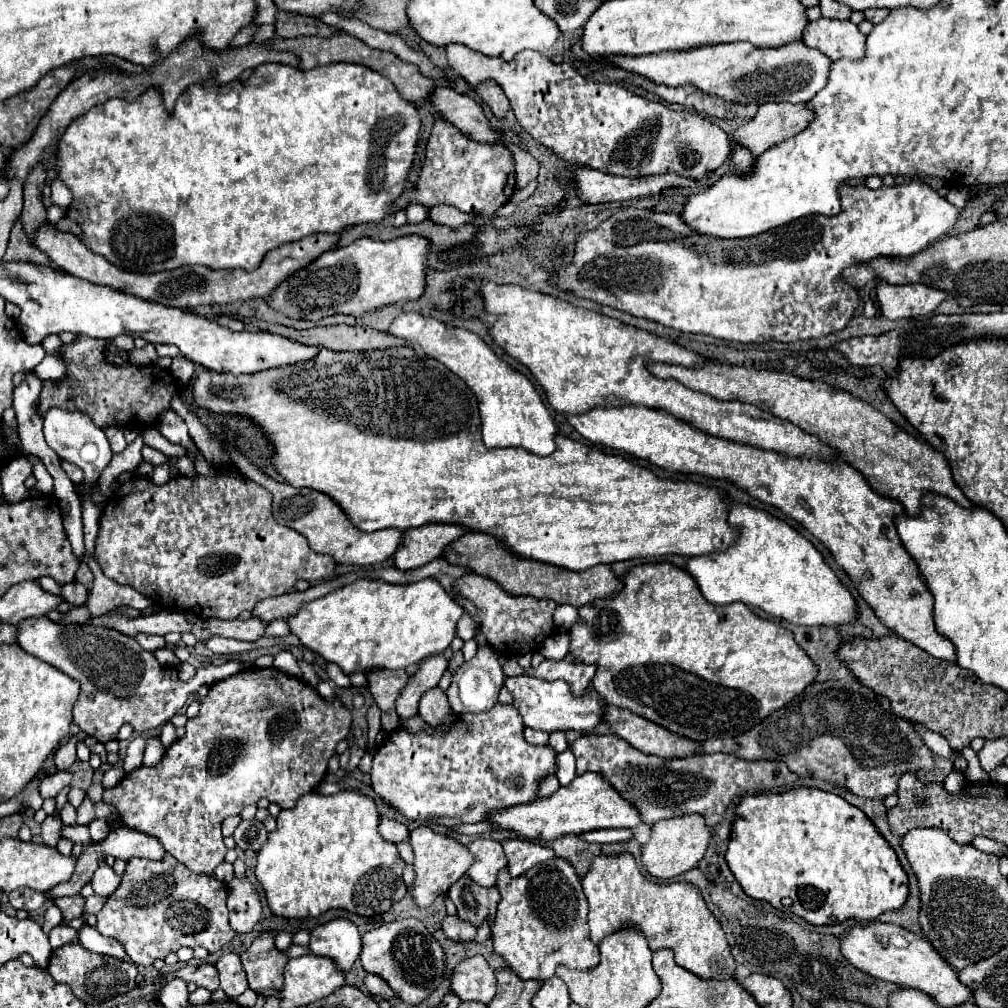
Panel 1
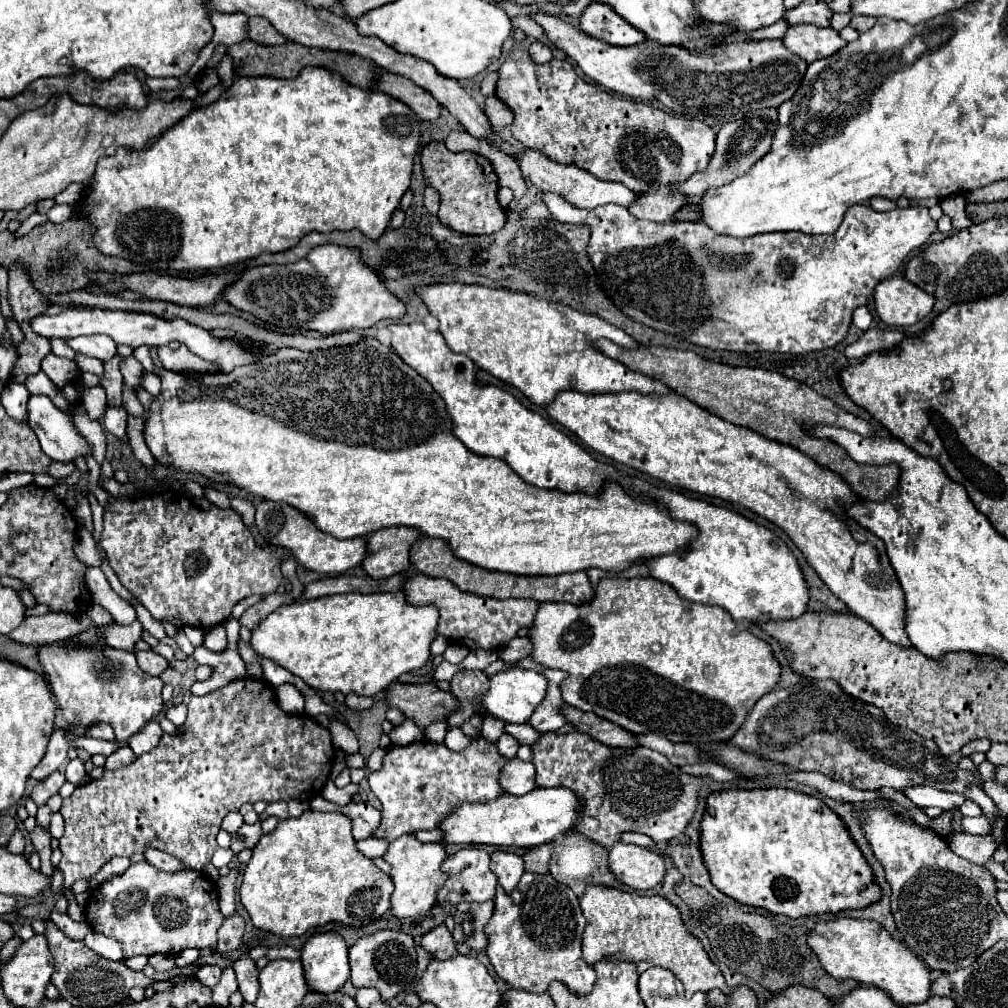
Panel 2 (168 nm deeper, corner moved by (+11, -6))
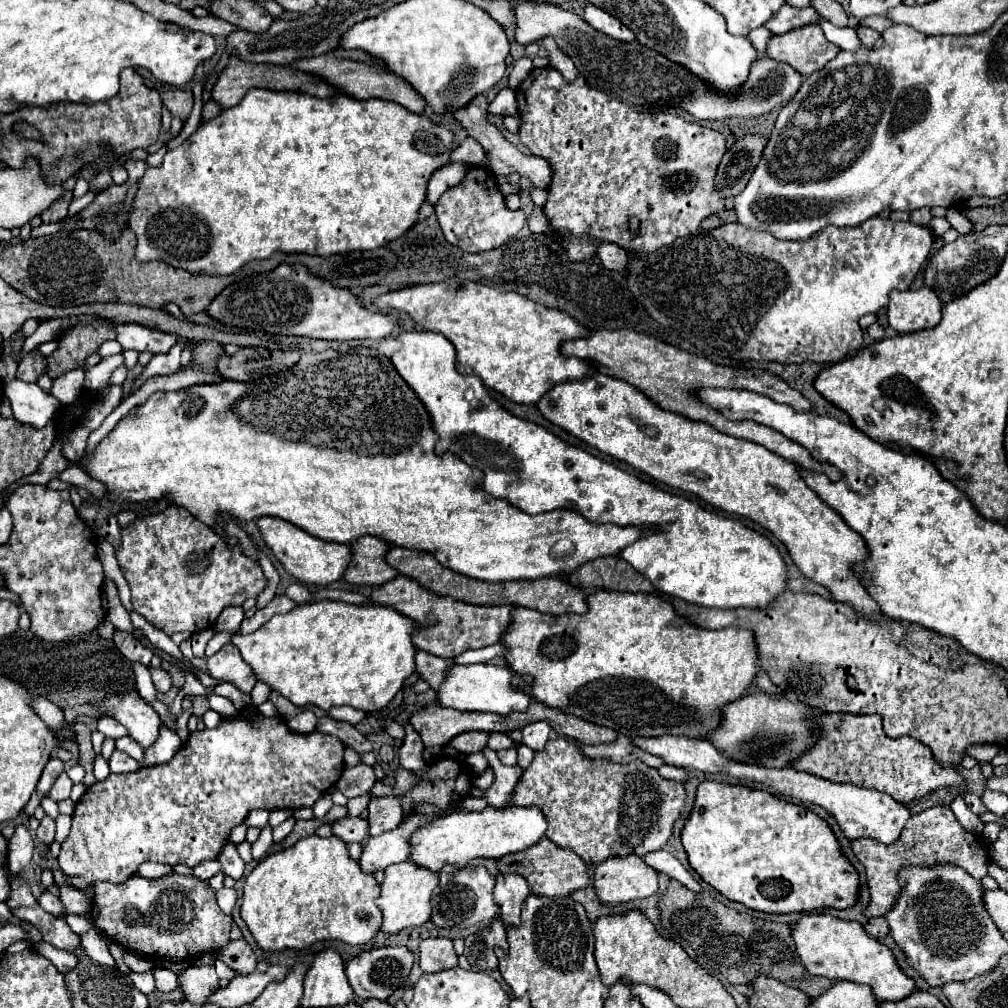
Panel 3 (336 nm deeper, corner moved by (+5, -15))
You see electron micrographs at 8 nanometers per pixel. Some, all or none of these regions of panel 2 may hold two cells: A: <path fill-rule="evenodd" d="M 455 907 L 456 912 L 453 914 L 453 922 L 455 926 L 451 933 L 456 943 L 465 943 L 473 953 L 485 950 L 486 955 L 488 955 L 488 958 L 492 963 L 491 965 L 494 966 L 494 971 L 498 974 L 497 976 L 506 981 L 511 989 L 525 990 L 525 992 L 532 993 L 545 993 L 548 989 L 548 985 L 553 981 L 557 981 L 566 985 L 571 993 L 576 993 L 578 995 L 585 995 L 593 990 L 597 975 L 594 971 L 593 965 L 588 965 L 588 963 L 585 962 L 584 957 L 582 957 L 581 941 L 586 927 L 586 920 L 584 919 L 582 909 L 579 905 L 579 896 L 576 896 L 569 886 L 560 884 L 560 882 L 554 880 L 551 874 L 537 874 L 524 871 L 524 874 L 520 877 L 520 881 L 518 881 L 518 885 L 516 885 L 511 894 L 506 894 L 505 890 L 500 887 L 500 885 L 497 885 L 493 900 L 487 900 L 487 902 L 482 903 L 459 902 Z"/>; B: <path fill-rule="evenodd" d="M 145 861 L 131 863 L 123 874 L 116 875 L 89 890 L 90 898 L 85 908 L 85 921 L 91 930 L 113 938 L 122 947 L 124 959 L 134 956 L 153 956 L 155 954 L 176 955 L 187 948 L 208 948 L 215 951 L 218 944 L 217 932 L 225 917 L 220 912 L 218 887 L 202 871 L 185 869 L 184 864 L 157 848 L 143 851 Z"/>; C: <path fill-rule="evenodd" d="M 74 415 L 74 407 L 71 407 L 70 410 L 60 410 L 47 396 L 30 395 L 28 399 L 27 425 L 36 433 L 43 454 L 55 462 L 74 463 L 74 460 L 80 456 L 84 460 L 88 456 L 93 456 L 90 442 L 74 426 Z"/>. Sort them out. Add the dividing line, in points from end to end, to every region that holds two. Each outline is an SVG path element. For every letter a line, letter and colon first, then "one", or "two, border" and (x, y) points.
A: two, border (493, 900), (492, 913), (489, 920), (483, 926), (483, 931), (487, 938), (485, 949)
B: two, border (144, 861), (163, 871), (171, 872), (180, 868), (184, 869)
C: one

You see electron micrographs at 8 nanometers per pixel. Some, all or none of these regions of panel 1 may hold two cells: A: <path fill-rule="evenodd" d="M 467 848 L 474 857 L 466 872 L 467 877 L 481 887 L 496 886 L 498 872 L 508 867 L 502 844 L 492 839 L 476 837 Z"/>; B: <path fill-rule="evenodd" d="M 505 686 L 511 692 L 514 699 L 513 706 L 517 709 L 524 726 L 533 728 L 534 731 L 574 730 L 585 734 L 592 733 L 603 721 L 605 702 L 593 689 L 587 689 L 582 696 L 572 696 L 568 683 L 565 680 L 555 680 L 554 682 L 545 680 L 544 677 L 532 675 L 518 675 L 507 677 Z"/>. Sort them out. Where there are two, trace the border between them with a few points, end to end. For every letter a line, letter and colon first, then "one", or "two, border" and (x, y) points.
A: one
B: one

